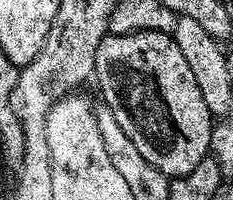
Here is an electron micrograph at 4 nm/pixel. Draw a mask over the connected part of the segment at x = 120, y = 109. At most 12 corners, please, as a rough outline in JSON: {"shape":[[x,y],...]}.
{"shape":[[106,34],[92,77],[147,164],[210,157],[215,119],[172,34]]}

